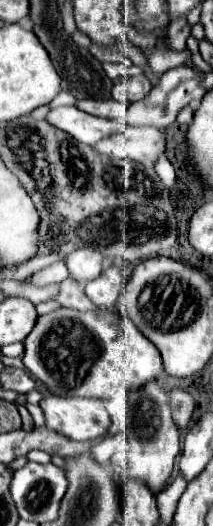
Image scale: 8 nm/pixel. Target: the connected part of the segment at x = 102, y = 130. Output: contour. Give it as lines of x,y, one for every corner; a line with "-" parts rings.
62,106
62,108
50,110
46,116
46,122
84,144
96,144
98,140
122,128
122,124
90,116
82,110
76,110
74,106

